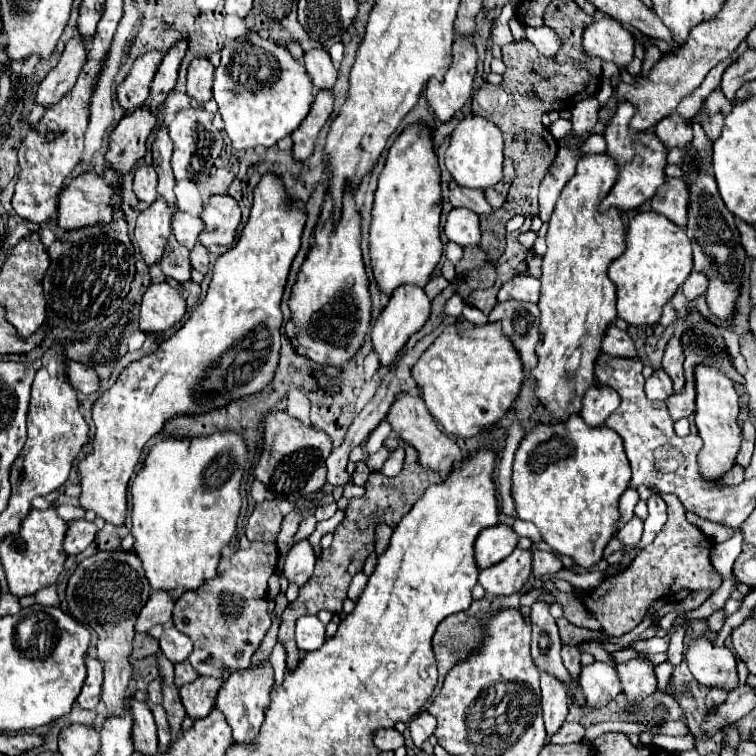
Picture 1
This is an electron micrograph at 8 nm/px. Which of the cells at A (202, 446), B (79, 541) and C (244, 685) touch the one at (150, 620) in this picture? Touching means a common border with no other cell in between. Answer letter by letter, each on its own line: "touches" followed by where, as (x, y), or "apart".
A: touches (160, 591)
B: apart
C: apart

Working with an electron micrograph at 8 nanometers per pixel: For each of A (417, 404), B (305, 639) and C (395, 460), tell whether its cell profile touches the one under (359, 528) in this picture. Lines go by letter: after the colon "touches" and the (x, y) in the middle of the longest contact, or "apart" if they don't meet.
A: touches (421, 464)
B: touches (294, 630)
C: touches (401, 468)

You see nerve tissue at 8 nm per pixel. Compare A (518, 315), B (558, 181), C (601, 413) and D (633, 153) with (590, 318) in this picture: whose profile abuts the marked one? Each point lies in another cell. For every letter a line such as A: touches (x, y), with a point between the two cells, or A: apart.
A: touches (538, 339)
B: touches (562, 189)
C: touches (584, 393)
D: touches (610, 187)

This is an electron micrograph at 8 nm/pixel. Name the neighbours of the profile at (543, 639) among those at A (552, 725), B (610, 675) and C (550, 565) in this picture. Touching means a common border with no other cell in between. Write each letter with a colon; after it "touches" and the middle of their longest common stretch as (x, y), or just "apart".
A: touches (559, 681)
B: touches (583, 692)
C: apart

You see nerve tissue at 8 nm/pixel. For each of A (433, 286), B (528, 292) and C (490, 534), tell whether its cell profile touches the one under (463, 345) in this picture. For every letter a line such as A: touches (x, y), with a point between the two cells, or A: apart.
A: apart
B: apart
C: apart

